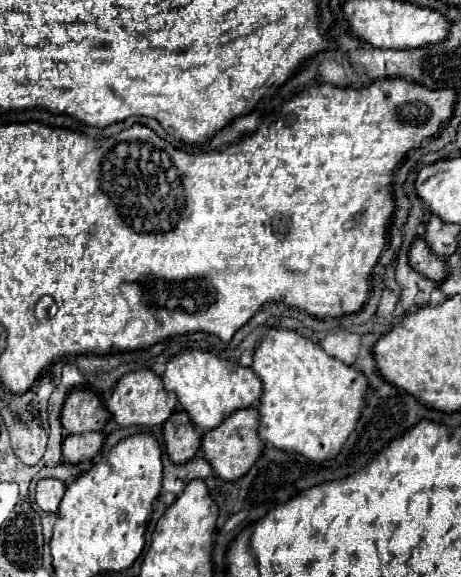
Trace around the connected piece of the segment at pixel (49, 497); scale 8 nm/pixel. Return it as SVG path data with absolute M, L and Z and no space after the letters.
M41 479L37 483L35 503L43 511L57 513L59 503L63 499L63 493L65 493L65 483L63 481L59 481L59 479Z

